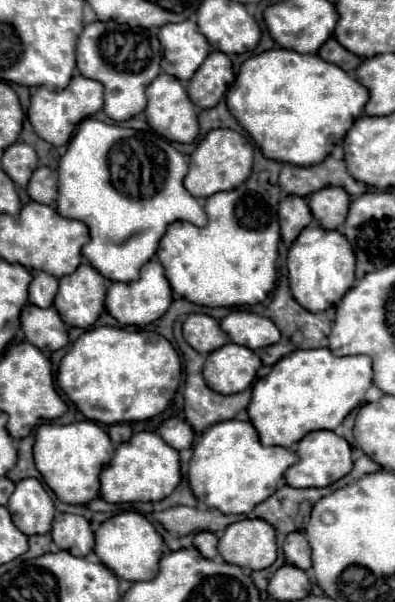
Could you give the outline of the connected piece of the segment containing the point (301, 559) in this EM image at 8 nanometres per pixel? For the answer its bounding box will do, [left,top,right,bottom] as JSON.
[282,532,312,570]

